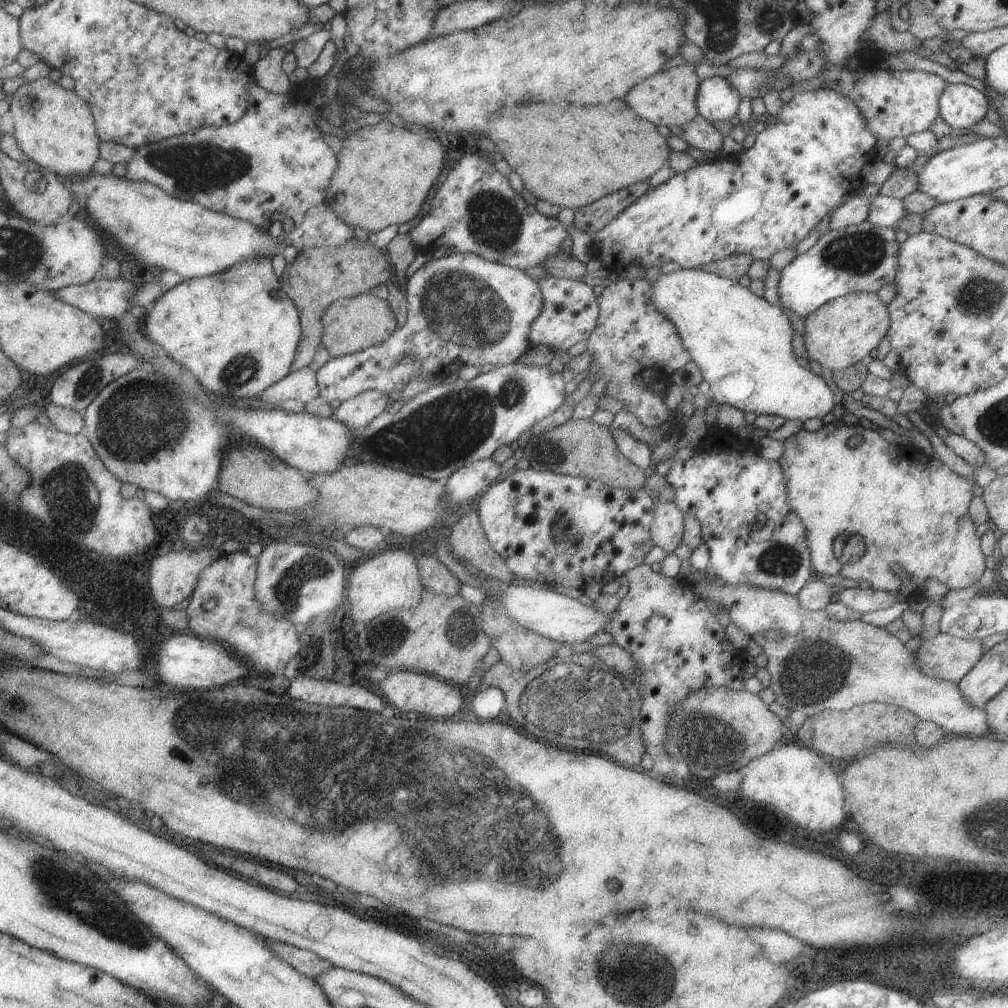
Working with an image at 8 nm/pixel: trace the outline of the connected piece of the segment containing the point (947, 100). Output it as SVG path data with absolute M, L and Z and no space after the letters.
M946 83L938 98L940 117L951 129L971 128L985 118L987 98L970 85Z

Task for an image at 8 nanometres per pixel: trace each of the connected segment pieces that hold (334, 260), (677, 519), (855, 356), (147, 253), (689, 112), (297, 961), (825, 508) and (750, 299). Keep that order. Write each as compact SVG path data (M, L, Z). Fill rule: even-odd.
M353 237L341 248L317 247L297 253L280 277L283 292L297 305L301 315L302 338L292 372L313 364L313 358L323 342L323 315L334 302L369 292L393 277L394 268L387 249L377 248L369 238L363 242Z
M656 502L653 522L649 534L654 545L667 553L673 553L675 547L682 542L684 514L673 502Z
M853 292L824 302L803 319L802 339L806 358L817 362L820 368L827 368L830 371L843 370L859 361L866 361L869 352L873 348L877 349L879 342L886 337L889 328L888 313L887 306L875 292Z
M112 171L110 174L89 174L87 178L65 178L69 188L74 194L85 198L83 208L91 215L91 218L107 232L124 250L133 252L139 260L155 266L155 269L171 269L184 279L211 276L219 274L231 268L235 264L243 264L251 258L261 256L275 256L282 246L277 244L274 238L265 234L261 228L257 228L252 222L235 218L224 212L214 211L202 204L181 200L165 192L153 182L145 180L129 180L127 176L117 176Z
M683 62L647 76L645 80L641 80L641 84L635 84L633 88L629 88L623 100L637 112L637 116L653 122L655 126L681 127L698 115L695 98L699 83L697 69Z
M267 940L267 944L281 960L289 962L293 968L296 968L305 976L317 978L323 972L333 968L333 964L329 960L321 958L319 954L315 954L312 950L302 949L287 943L283 944L279 941L271 942L271 940Z
M826 422L819 430L807 432L806 430L799 430L795 436L789 436L783 440L783 453L778 458L779 468L783 472L783 478L785 478L785 488L787 488L787 502L789 508L797 514L797 518L801 521L803 528L805 529L805 542L809 549L810 566L816 571L817 575L829 574L829 576L836 576L839 578L851 578L859 582L869 582L870 588L875 590L889 590L889 592L901 591L901 579L892 571L892 566L897 565L903 568L909 578L913 578L916 582L916 586L921 588L926 579L933 578L937 582L941 582L943 586L946 586L949 590L957 590L958 588L967 588L971 584L975 584L981 578L983 570L985 570L985 557L979 549L979 536L975 534L976 524L971 521L967 508L969 508L969 502L973 496L974 482L971 480L965 480L961 476L957 476L955 472L949 470L945 464L941 464L939 460L933 457L929 458L925 456L919 448L913 444L899 445L897 443L889 443L881 437L878 430L870 430L864 428L861 425L846 425L842 422ZM851 436L859 436L863 442L855 448L849 448L846 442ZM849 536L859 536L863 540L864 552L863 555L857 561L839 562L835 558L835 552L833 552L833 540L835 538L849 538Z
M679 269L668 274L661 274L659 278L655 278L651 282L651 294L649 294L649 302L653 304L653 308L657 308L677 330L677 334L681 339L683 346L690 354L690 360L693 361L699 372L701 378L709 385L709 399L717 402L718 404L729 404L733 408L739 408L743 413L753 412L756 415L777 415L787 420L799 419L801 421L807 419L822 419L835 405L833 403L833 393L831 392L830 385L825 383L819 375L815 375L809 370L805 370L795 360L791 347L792 331L791 323L787 316L782 312L780 306L769 304L762 296L755 296L748 287L741 286L737 281L719 277L712 273L707 273L702 270L695 269Z

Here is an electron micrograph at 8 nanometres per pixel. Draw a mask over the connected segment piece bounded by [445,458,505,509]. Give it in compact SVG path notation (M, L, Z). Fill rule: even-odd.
M493 458L472 462L460 468L445 484L451 506L455 509L459 504L469 503L479 492L489 489L504 476L500 464Z

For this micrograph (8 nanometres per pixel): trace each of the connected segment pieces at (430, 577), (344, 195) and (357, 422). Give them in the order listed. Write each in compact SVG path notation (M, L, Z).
M423 555L419 560L422 581L426 588L445 594L445 596L455 596L461 590L461 580L441 562L436 555Z
M382 120L377 124L366 125L359 128L342 142L339 151L339 170L335 172L331 186L327 190L327 200L332 210L335 210L341 220L345 220L353 228L362 228L369 232L377 232L391 225L400 225L413 220L435 186L443 161L447 158L445 146L439 140L427 140L423 136L413 134L407 128L397 128L391 122Z
M367 390L359 396L342 401L333 415L341 420L345 426L355 431L362 430L373 422L390 404L388 394L381 394L379 390Z

